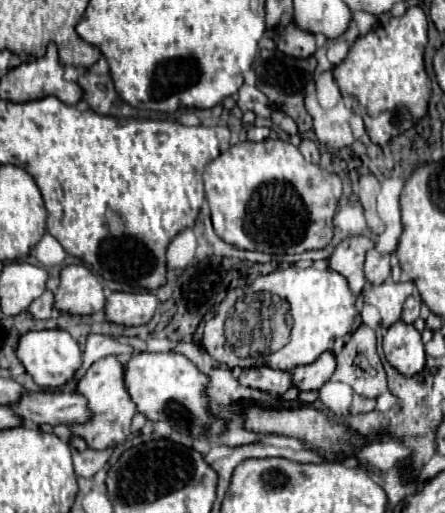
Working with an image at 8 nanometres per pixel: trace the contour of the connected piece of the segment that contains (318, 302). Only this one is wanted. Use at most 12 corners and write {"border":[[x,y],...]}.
{"border":[[287,267],[251,291],[287,299],[289,343],[267,357],[291,371],[353,329],[355,297],[331,269]]}

